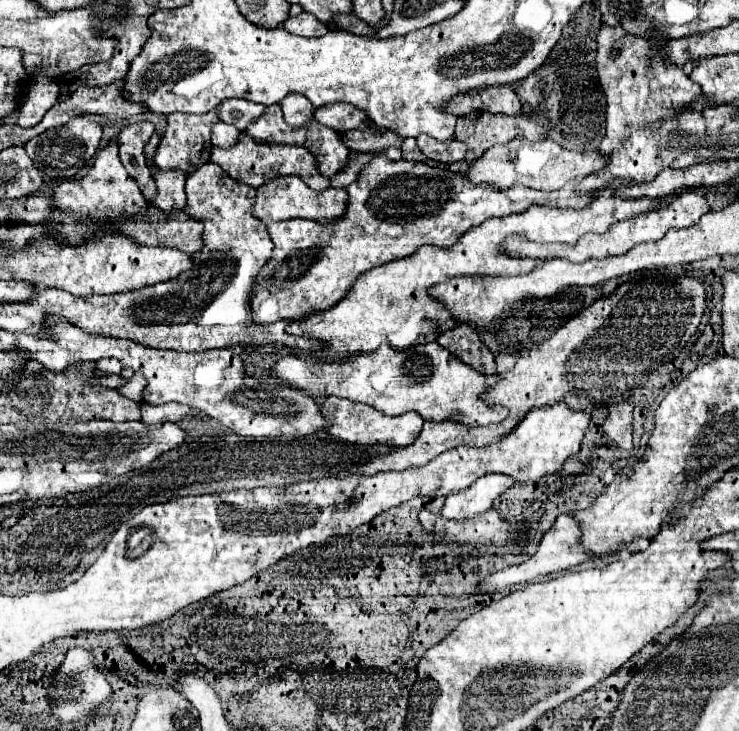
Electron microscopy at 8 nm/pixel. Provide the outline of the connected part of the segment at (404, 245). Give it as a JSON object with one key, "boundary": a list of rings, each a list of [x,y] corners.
{"boundary":[[[373,154],[373,162],[361,170],[357,182],[347,188],[349,206],[341,220],[331,224],[319,224],[313,220],[289,220],[289,222],[271,222],[267,226],[269,236],[275,244],[269,262],[259,270],[249,296],[253,310],[253,322],[269,324],[277,320],[299,320],[313,312],[331,308],[343,298],[353,282],[373,266],[381,266],[393,260],[407,258],[415,254],[421,246],[433,244],[441,248],[453,246],[469,228],[483,224],[489,218],[509,216],[527,210],[533,204],[551,206],[551,208],[581,208],[589,204],[589,196],[575,194],[573,182],[555,192],[529,190],[525,186],[513,186],[513,190],[493,190],[491,186],[479,186],[463,178],[461,174],[427,166],[423,162],[397,160],[389,162],[383,154]]]}

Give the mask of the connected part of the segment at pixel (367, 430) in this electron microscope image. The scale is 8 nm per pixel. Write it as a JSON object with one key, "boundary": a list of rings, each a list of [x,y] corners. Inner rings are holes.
{"boundary":[[[329,396],[323,404],[323,416],[329,422],[327,432],[349,442],[349,444],[383,444],[383,446],[411,446],[421,428],[423,428],[423,418],[419,414],[407,412],[403,416],[387,416],[383,412],[377,412],[371,406],[365,404],[357,404],[357,402],[349,402],[347,398],[337,398],[337,396]]]}

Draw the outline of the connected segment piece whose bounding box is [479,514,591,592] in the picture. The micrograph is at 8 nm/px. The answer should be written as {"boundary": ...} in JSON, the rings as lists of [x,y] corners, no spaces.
{"boundary":[[[561,514],[555,524],[545,532],[545,536],[541,538],[539,542],[539,548],[537,548],[537,554],[531,556],[527,562],[519,564],[519,566],[509,566],[509,568],[503,568],[499,570],[497,574],[493,576],[487,576],[481,584],[479,584],[479,590],[483,592],[493,592],[493,590],[503,590],[503,588],[509,588],[509,586],[515,586],[515,584],[525,584],[533,578],[539,578],[539,576],[547,576],[547,574],[553,574],[557,570],[567,570],[567,568],[573,568],[577,564],[583,564],[591,560],[591,554],[589,550],[585,550],[581,546],[581,526],[579,522],[575,520],[573,514]]]}

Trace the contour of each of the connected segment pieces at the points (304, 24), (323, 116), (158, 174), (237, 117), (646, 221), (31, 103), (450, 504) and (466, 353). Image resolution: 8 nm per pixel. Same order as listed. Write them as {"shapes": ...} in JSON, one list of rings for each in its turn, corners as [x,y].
{"shapes":[[[[301,12],[299,16],[289,18],[283,24],[283,28],[291,34],[299,34],[299,36],[305,36],[305,38],[315,38],[315,36],[327,34],[327,26],[317,22],[317,18],[313,18],[313,14],[307,14],[307,12]]],[[[329,104],[315,110],[315,120],[333,128],[339,136],[343,136],[349,130],[355,130],[359,126],[371,126],[371,120],[367,114],[363,114],[359,108],[353,108],[349,104]]],[[[151,170],[155,182],[157,182],[157,196],[153,200],[153,206],[171,212],[171,210],[183,210],[185,208],[185,174],[165,174],[165,170]]],[[[225,100],[217,108],[217,116],[225,124],[237,126],[241,132],[265,112],[265,106],[255,104],[255,102],[245,102],[245,100]]],[[[687,192],[683,196],[677,196],[669,206],[663,206],[659,210],[651,210],[645,214],[639,214],[631,220],[617,222],[613,228],[609,228],[605,234],[585,234],[577,246],[545,246],[545,244],[535,244],[535,242],[525,242],[525,238],[507,238],[505,240],[505,250],[507,254],[519,256],[519,258],[541,258],[541,260],[553,260],[553,258],[565,258],[571,262],[585,262],[589,258],[607,258],[607,256],[619,256],[629,252],[635,244],[639,242],[649,242],[649,240],[659,240],[667,234],[669,228],[689,228],[701,220],[703,214],[709,212],[709,202],[705,196],[697,192]]],[[[33,78],[33,84],[27,88],[27,94],[23,96],[23,102],[19,106],[19,118],[17,124],[21,128],[31,128],[39,124],[45,116],[45,112],[57,102],[57,84],[49,78]]],[[[485,474],[481,478],[477,478],[477,482],[473,482],[469,488],[457,492],[457,494],[449,494],[441,514],[445,518],[469,518],[475,514],[483,514],[491,508],[493,500],[497,496],[501,496],[507,488],[511,488],[515,484],[513,478],[505,476],[505,474]]],[[[459,324],[455,330],[447,330],[437,338],[437,342],[447,348],[451,354],[461,358],[471,368],[483,372],[483,374],[495,374],[495,362],[489,348],[481,342],[473,326]]]]}

